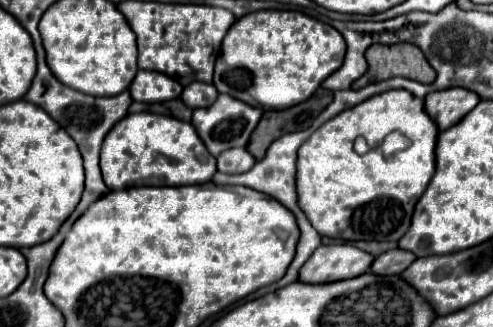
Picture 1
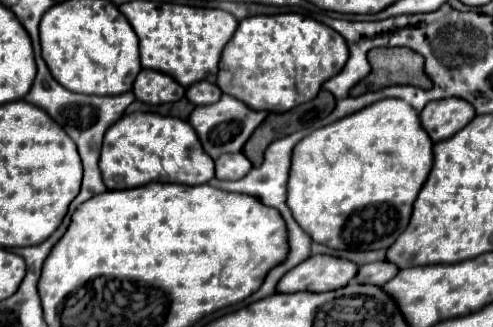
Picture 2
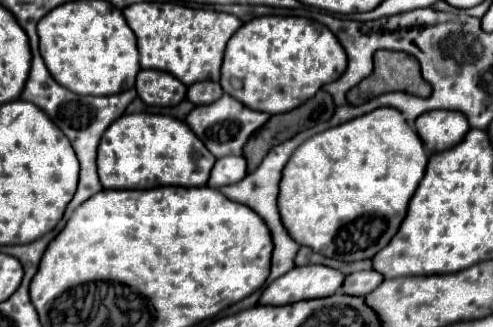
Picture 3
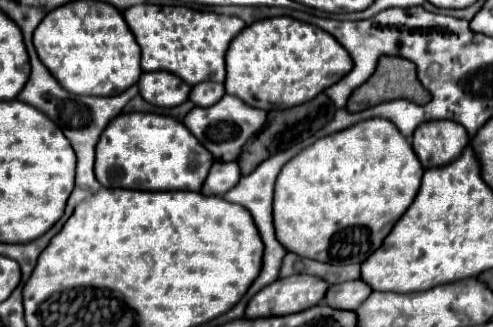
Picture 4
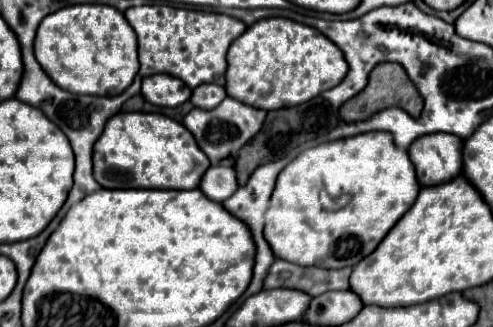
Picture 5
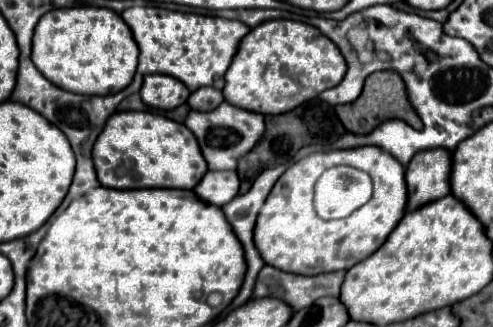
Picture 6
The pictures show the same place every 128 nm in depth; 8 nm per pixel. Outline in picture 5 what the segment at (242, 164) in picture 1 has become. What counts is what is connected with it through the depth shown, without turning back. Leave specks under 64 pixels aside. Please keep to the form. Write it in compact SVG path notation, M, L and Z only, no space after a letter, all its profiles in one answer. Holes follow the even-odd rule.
M212 166L206 170L200 182L200 190L214 202L224 202L228 196L232 196L238 190L236 172L234 168L226 166Z

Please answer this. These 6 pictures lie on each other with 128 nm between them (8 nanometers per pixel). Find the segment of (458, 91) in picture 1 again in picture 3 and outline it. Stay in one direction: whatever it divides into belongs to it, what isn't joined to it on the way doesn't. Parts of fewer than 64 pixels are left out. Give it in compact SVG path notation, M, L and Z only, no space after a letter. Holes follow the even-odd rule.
M426 112L416 118L414 128L428 154L454 148L470 130L460 112Z

